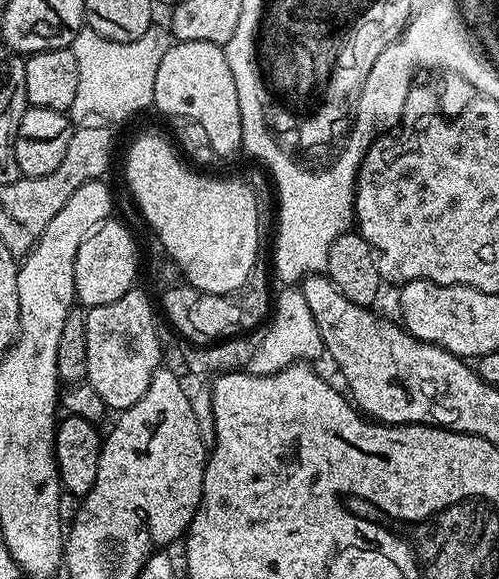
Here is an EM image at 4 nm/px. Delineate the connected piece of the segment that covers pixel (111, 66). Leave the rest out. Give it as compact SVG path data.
M152 25L136 41L108 41L108 37L100 37L100 33L89 29L83 29L74 38L72 50L76 69L80 69L80 81L76 81L76 101L72 101L68 114L75 124L105 121L115 125L153 104L156 69L160 69L160 61L164 61L164 53L172 45L169 30L158 26Z

